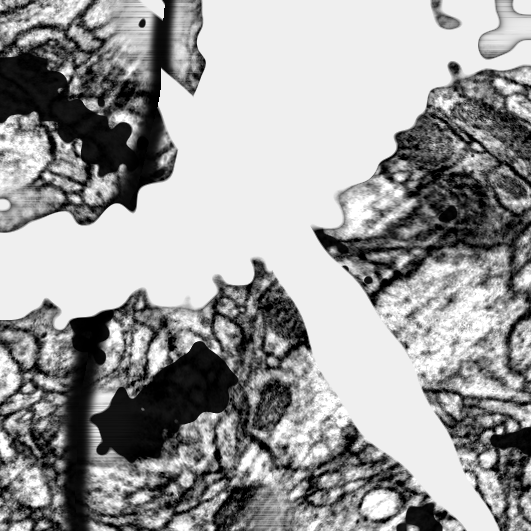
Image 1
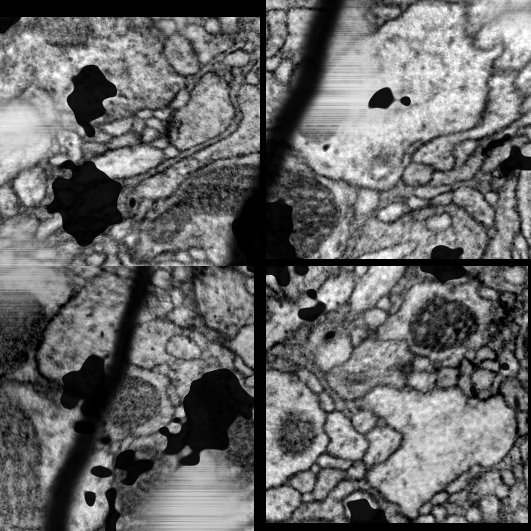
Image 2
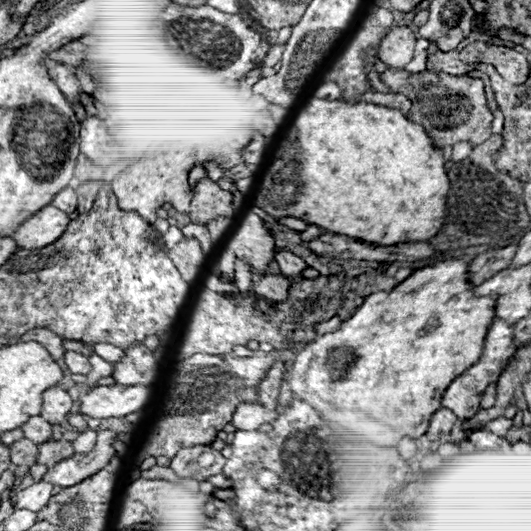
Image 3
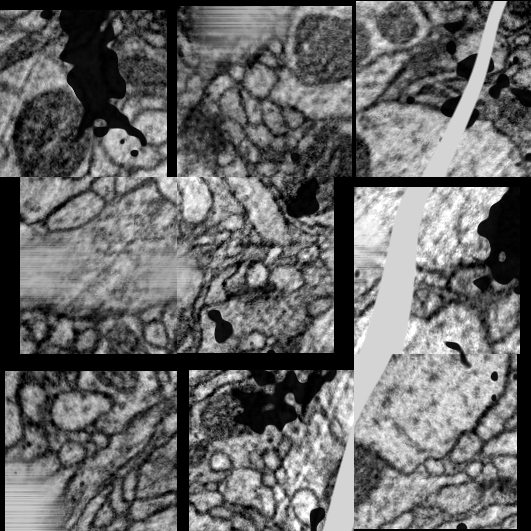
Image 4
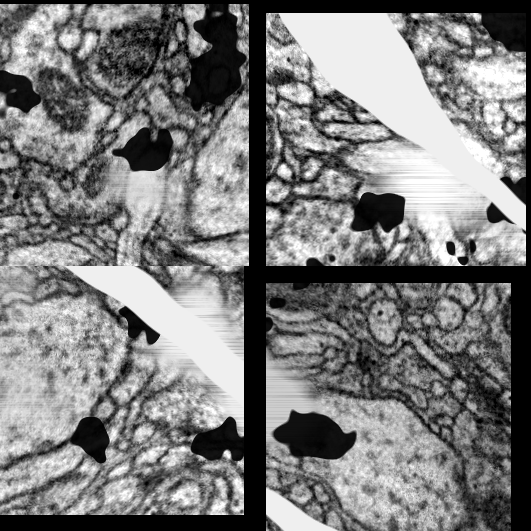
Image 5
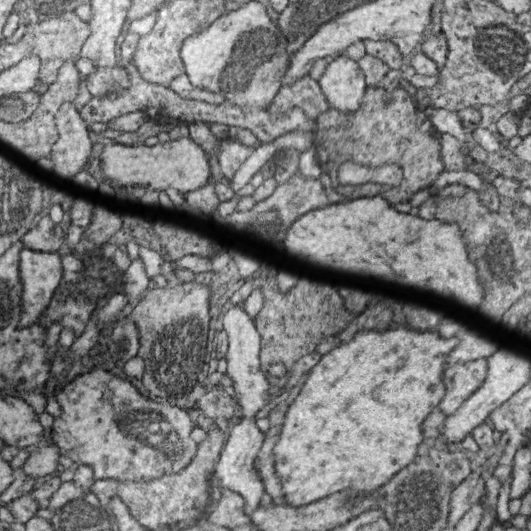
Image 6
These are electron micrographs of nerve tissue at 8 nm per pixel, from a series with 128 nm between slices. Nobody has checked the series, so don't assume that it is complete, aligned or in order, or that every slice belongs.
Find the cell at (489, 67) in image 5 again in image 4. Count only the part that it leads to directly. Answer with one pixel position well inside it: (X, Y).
(345, 99)

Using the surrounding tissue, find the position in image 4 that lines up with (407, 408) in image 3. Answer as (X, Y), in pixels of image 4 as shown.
(437, 425)

